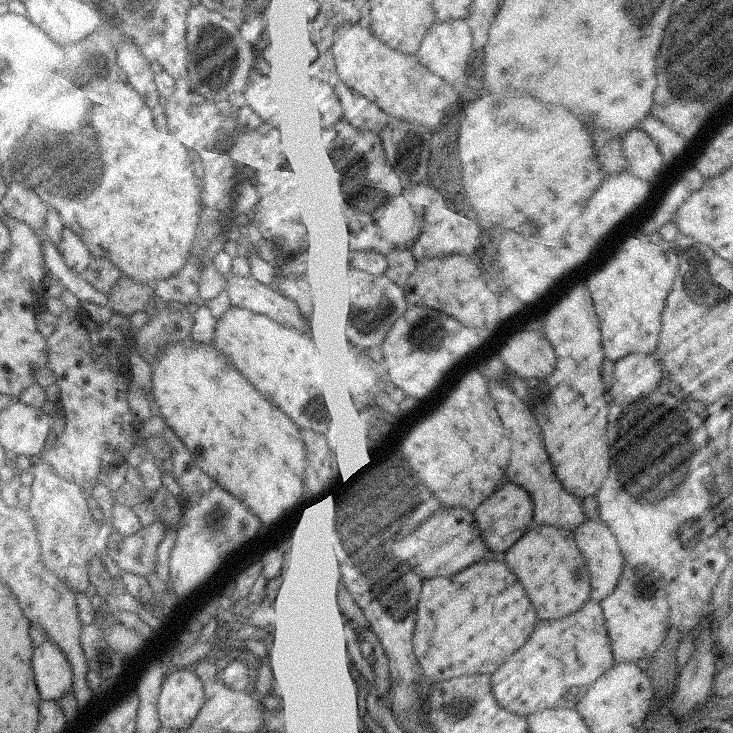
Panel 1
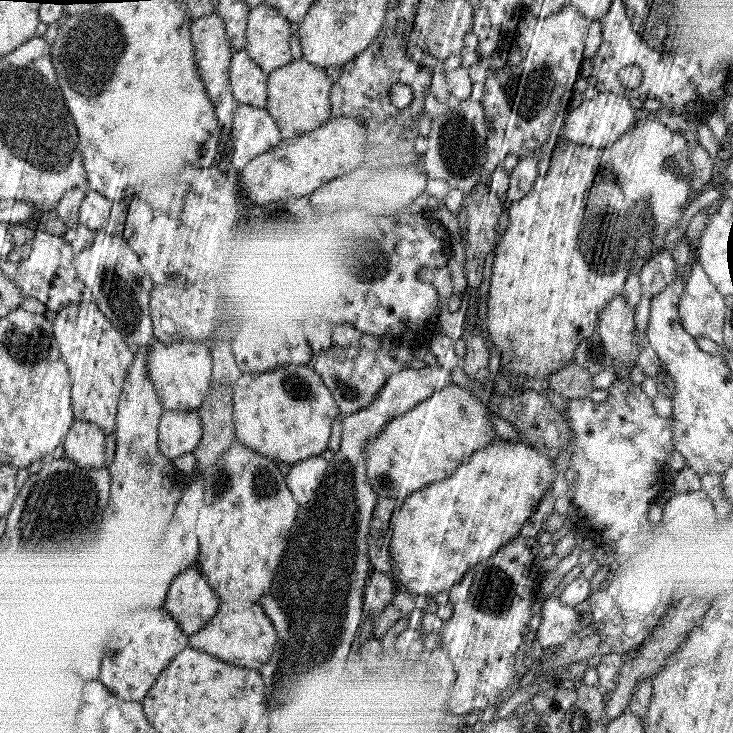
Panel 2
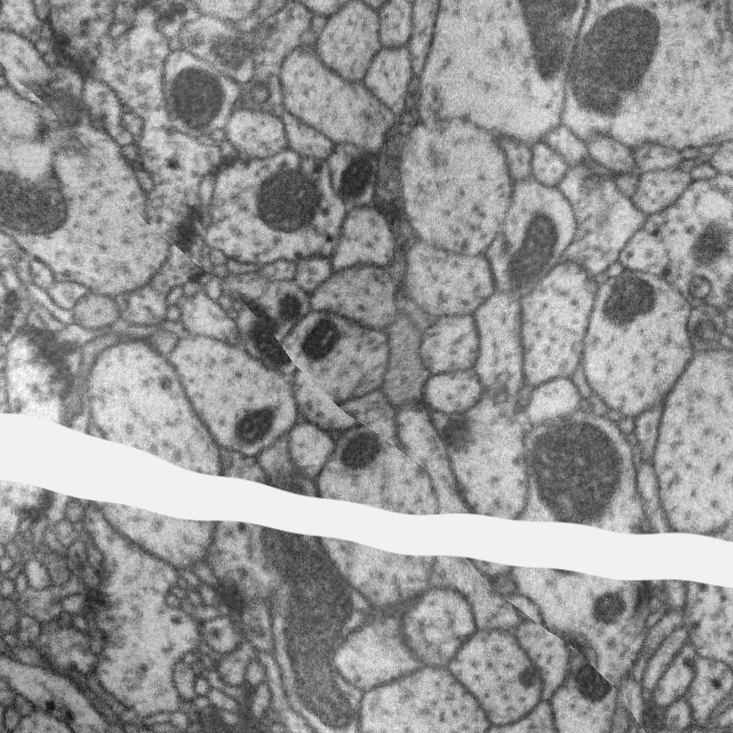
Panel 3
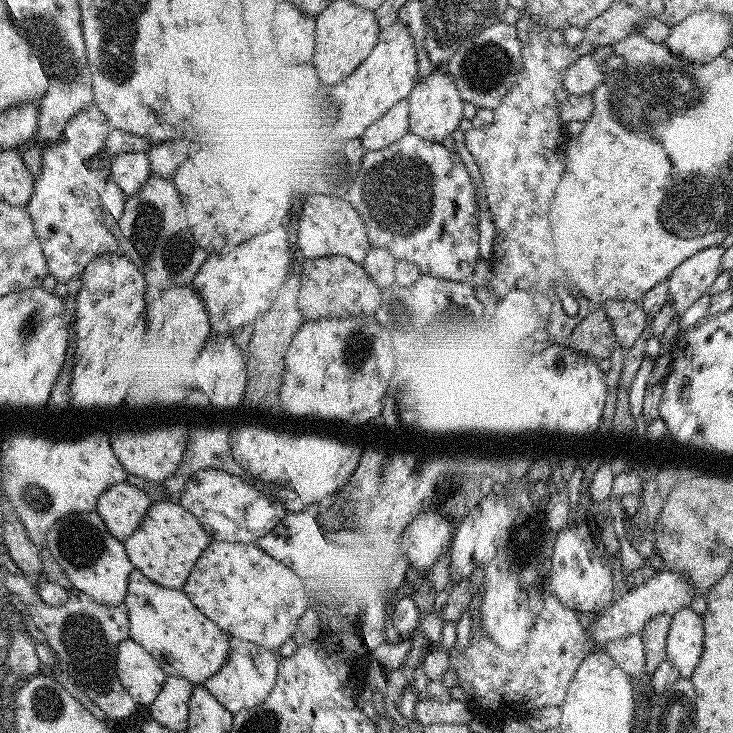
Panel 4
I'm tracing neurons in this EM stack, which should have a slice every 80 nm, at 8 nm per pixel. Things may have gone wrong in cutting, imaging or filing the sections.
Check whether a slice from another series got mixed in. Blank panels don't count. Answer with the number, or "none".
none

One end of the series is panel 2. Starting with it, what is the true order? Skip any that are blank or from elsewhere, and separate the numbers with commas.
2, 1, 3, 4

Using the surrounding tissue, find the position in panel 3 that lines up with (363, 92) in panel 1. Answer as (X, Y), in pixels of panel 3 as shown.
(312, 126)

